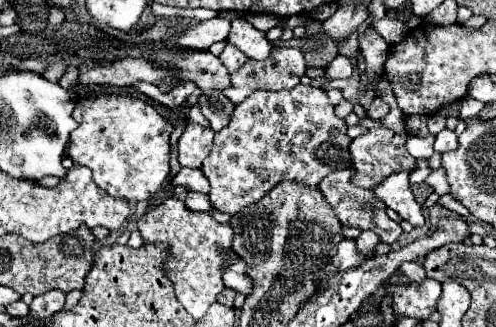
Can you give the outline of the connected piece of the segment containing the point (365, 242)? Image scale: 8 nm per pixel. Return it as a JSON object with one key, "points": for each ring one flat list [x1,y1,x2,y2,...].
{"points":[[362,231,362,233,354,239,354,243,356,243,356,249,358,249,362,255,372,255,374,249,376,249,376,245,380,243,380,239,378,239,378,235,374,235,374,231]]}

